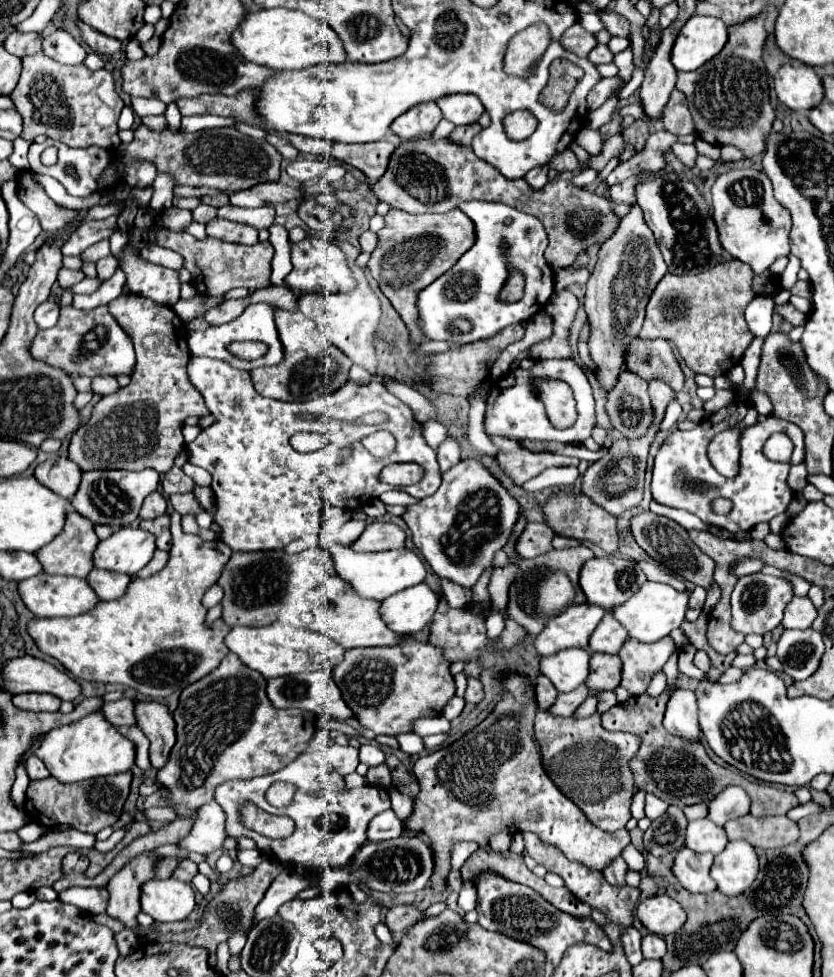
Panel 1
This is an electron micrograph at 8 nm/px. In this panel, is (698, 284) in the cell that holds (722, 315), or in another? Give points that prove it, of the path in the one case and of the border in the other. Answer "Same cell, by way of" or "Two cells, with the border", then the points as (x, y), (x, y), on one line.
Same cell, by way of (709, 293)

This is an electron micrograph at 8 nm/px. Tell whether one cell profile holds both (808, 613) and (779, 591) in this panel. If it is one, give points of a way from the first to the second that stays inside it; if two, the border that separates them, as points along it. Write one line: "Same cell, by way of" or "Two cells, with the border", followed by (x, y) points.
Two cells, with the border (782, 624), (785, 607), (789, 604), (789, 601), (791, 601), (794, 595)

